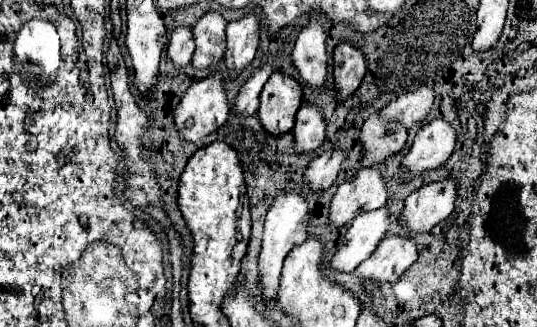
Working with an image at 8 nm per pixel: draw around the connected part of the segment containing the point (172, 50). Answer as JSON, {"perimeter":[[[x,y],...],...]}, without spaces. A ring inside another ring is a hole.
{"perimeter":[[[176,26],[170,34],[168,56],[176,66],[188,66],[194,54],[194,34],[190,26]]]}

